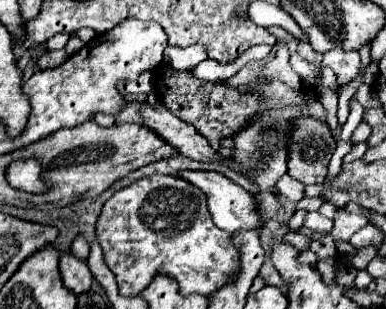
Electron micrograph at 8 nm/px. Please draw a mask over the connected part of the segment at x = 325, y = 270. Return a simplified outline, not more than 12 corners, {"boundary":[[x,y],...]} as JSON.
{"boundary":[[333,259],[317,263],[325,285],[337,285]]}

